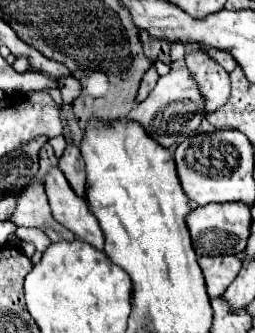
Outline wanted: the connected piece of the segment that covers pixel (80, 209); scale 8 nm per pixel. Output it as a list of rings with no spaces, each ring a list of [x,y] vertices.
[[[51,167],[47,171],[45,191],[49,197],[53,217],[63,227],[73,231],[77,235],[77,239],[81,239],[97,249],[103,249],[103,233],[99,229],[95,215],[89,211],[87,201],[73,193],[73,189],[69,187],[69,183],[63,177],[59,167]]]

